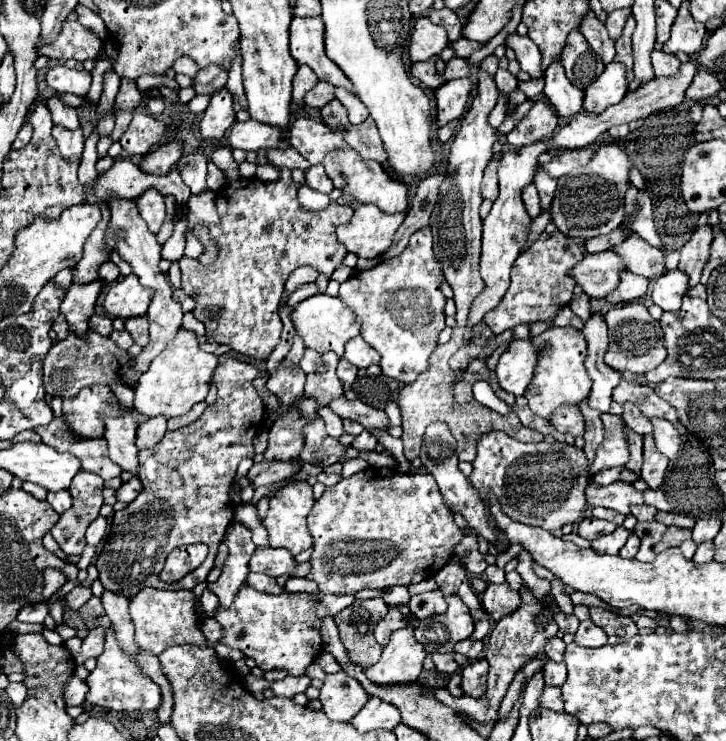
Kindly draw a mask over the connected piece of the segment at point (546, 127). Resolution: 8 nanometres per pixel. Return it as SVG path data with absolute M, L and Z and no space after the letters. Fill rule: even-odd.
M537 99L537 101L533 101L531 111L519 121L519 125L511 133L507 133L507 141L515 147L531 145L535 141L551 137L557 123L559 123L559 119L557 119L553 107L547 101Z

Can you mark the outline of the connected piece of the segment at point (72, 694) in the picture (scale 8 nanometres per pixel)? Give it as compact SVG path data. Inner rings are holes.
M75 673L69 675L67 683L65 683L65 691L63 691L63 701L67 707L71 705L83 705L87 695L87 683L83 679L79 679Z

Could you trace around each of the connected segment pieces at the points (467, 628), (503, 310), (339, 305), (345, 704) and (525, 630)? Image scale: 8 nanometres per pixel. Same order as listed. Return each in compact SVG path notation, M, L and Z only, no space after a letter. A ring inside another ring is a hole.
M457 595L445 599L449 609L443 615L433 615L415 623L415 639L427 649L427 653L453 651L455 643L473 633L473 619L465 603Z
M549 223L549 231L543 231L539 239L517 257L507 293L503 295L501 303L485 315L483 321L497 335L505 329L513 329L519 323L553 319L557 315L557 309L571 301L575 279L567 271L571 271L583 259L583 255L583 247L577 241L563 235L553 223Z
M319 293L301 301L293 309L291 319L295 323L295 329L303 337L305 347L311 347L315 351L335 351L339 357L343 355L345 343L359 335L359 323L355 319L355 313L341 301L341 297L331 297L327 293Z
M345 671L327 675L319 693L323 711L333 721L349 721L353 715L359 713L367 699L369 695L361 687L361 683L349 677Z
M523 585L521 591L521 605L505 615L497 625L495 629L491 631L489 635L489 641L487 641L487 649L485 649L485 659L489 661L489 695L485 699L473 699L469 695L463 695L463 697L451 697L451 693L447 689L433 689L429 693L433 693L433 697L445 705L449 705L451 709L459 711L459 713L467 713L469 717L481 721L481 723L487 723L487 721L497 721L497 711L499 711L499 703L507 691L507 687L511 685L515 673L525 665L529 663L531 659L537 657L537 653L543 651L543 647L549 643L549 639L553 639L559 631L557 623L555 623L555 613L559 613L559 607L555 605L555 599L553 595L547 595L547 601L549 605L543 605L535 595L533 591Z

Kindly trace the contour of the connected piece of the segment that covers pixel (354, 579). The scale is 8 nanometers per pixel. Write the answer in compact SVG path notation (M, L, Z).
M369 467L349 479L341 479L337 485L325 489L307 519L315 539L311 573L307 579L315 579L321 593L331 595L357 593L361 589L385 589L389 585L411 585L431 579L453 557L453 547L463 537L463 531L453 521L453 513L445 507L441 493L437 491L437 483L433 483L433 475L405 475L395 469Z

